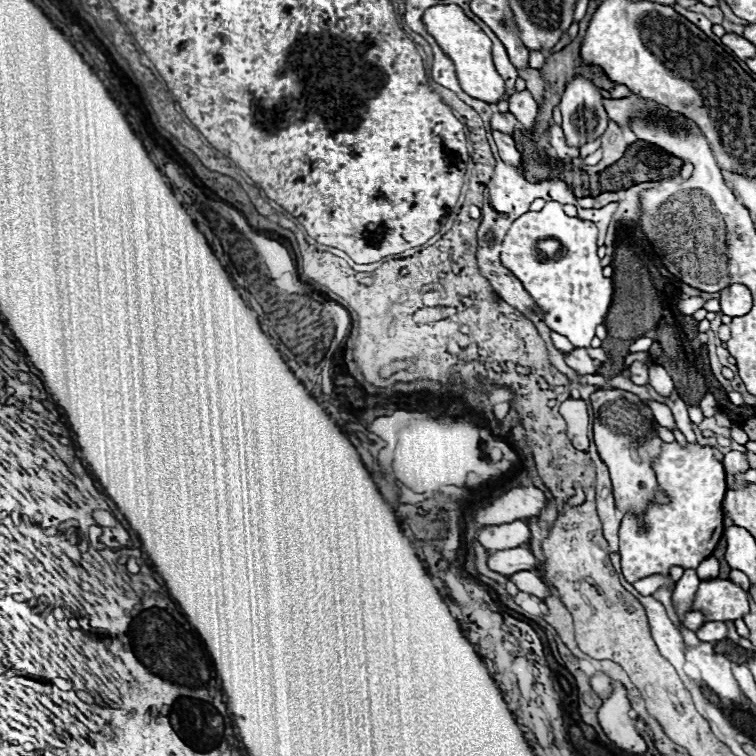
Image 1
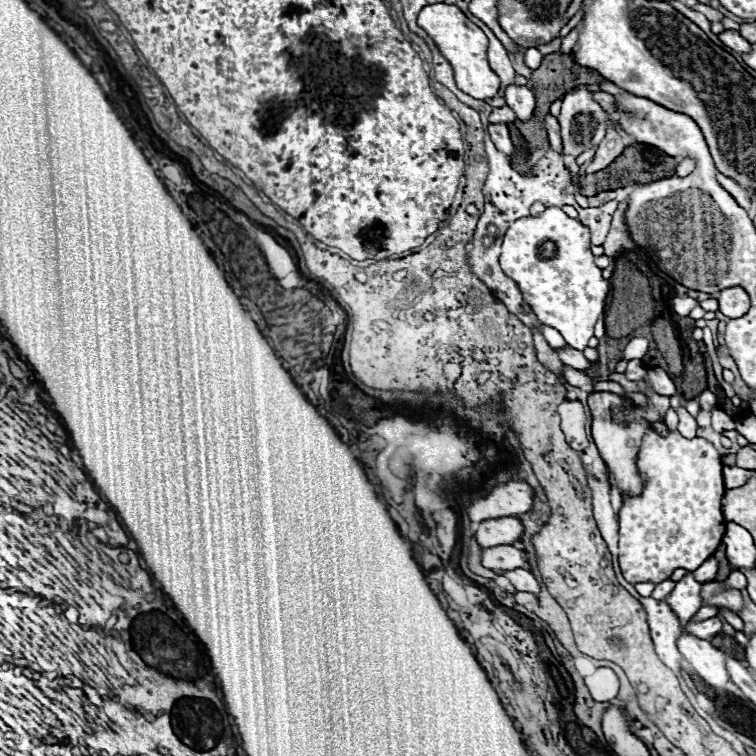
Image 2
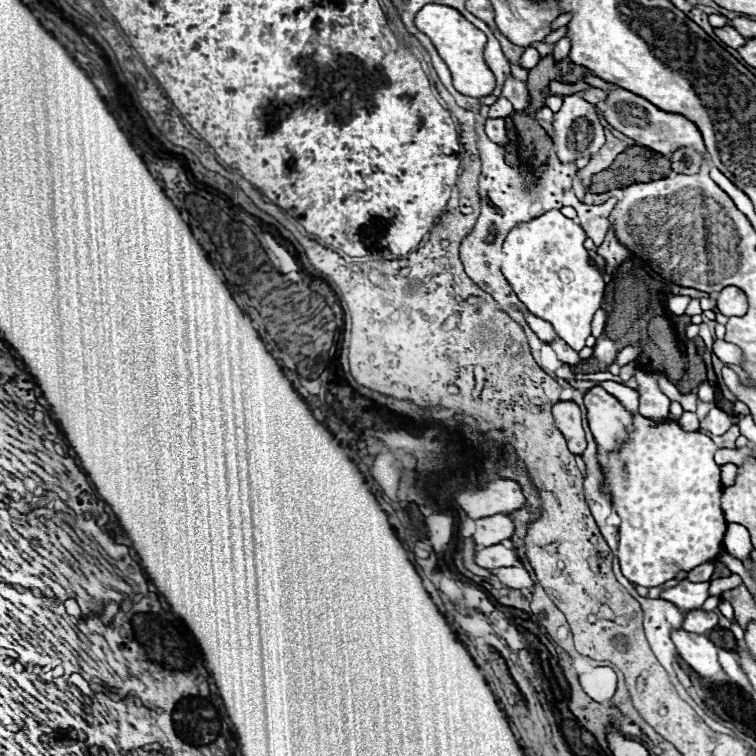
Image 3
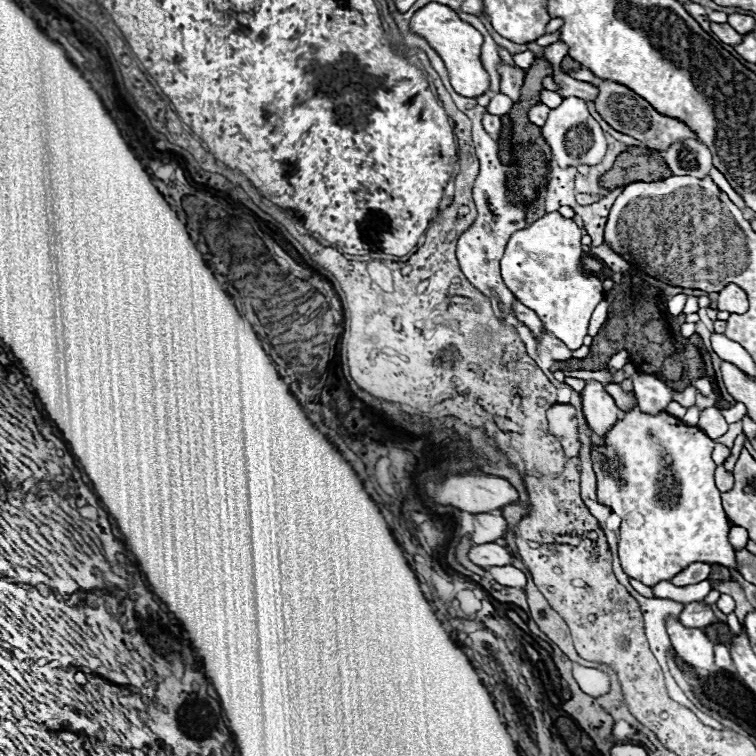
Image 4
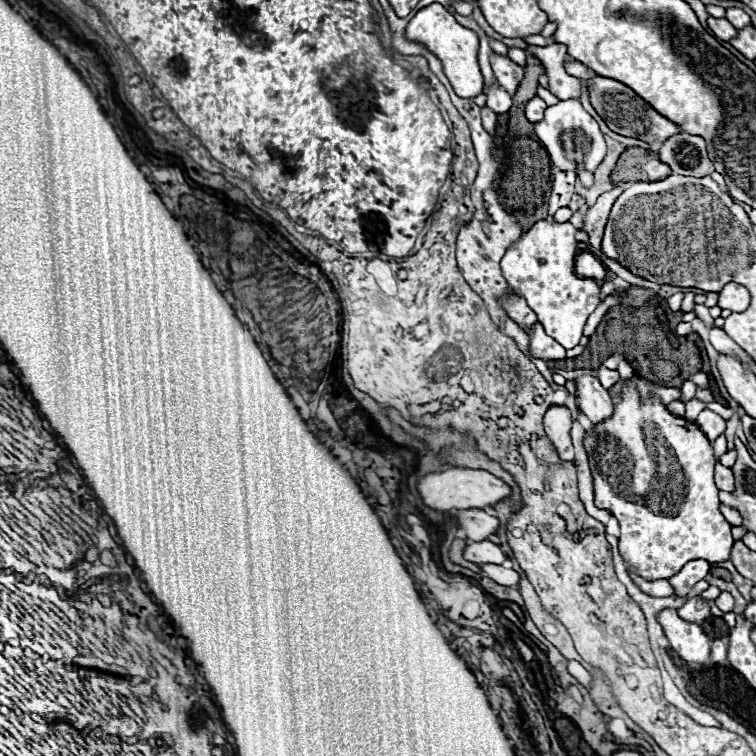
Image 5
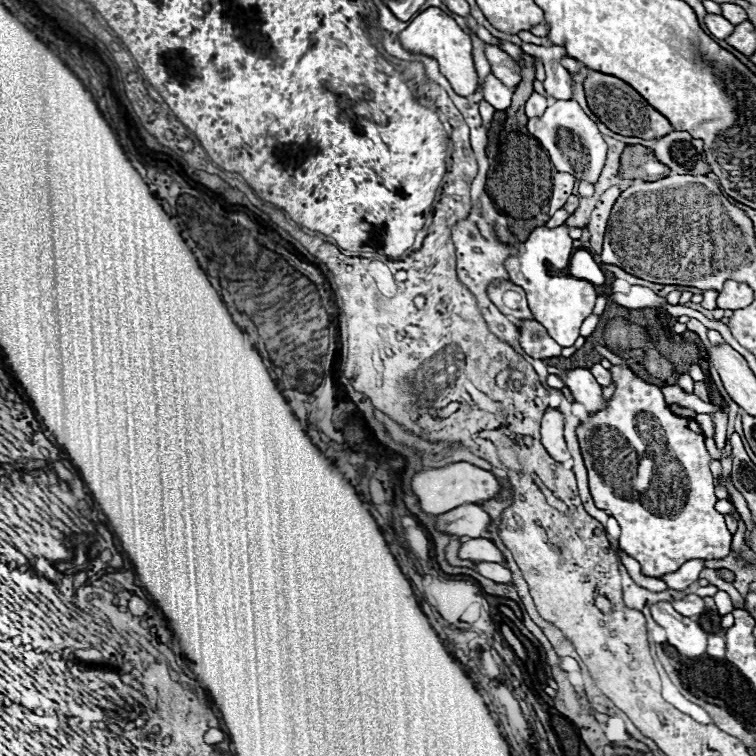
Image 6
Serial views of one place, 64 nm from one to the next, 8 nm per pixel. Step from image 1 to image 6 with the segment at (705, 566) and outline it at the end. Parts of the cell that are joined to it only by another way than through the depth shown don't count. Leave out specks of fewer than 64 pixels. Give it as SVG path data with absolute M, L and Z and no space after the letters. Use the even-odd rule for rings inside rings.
M688 560L684 562L676 572L668 572L664 576L660 576L660 580L664 580L668 586L672 588L678 588L678 590L684 590L688 588L692 582L696 582L700 576L698 572L704 568L702 566L704 560Z

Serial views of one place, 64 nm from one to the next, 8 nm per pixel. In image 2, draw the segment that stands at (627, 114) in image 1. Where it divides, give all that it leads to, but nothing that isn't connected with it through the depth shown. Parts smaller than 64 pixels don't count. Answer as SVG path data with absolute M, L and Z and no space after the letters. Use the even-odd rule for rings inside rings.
M594 92L592 94L592 98L606 110L606 112L612 112L612 108L616 106L616 100L614 100L614 96L612 94L608 94L608 92Z

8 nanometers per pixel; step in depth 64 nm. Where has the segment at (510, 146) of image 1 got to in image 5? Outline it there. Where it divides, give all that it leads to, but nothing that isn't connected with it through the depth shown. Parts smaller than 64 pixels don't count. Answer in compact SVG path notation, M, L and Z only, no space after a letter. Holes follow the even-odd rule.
M482 106L482 124L484 124L484 130L494 136L494 130L496 130L496 114L488 106Z

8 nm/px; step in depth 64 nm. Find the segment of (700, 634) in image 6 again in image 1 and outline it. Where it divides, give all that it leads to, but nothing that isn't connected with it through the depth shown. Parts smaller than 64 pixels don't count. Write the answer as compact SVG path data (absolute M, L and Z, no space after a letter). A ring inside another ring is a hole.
M700 642L698 646L686 646L684 652L686 652L686 658L698 666L702 680L720 698L728 698L728 700L736 700L738 704L746 704L746 698L738 682L732 676L732 662L726 656L716 654L710 642Z

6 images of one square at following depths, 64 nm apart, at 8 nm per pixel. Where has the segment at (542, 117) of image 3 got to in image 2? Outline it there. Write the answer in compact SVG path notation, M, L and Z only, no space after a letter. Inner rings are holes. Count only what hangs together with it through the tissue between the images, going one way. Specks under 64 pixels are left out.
M546 114L544 116L544 128L548 132L548 138L550 138L550 146L556 150L556 152L562 152L562 144L560 144L560 128L556 124L556 118L552 114Z

